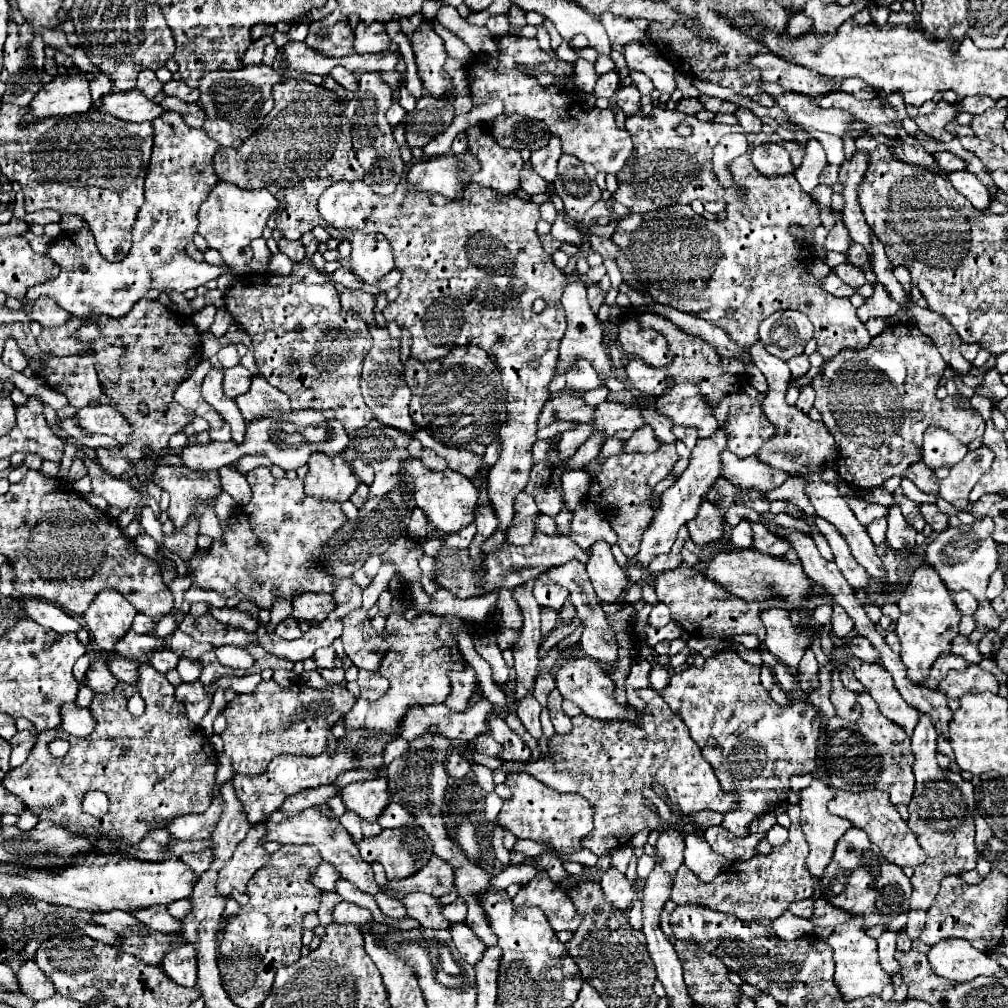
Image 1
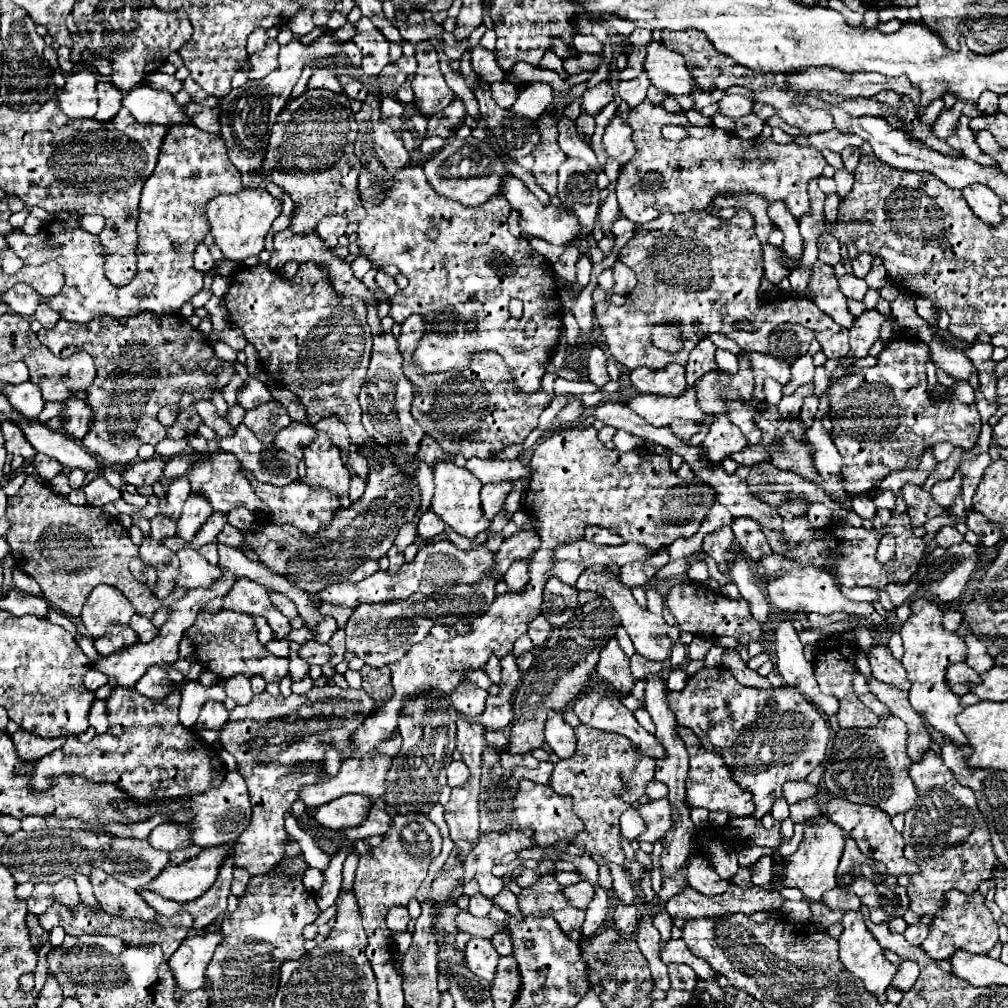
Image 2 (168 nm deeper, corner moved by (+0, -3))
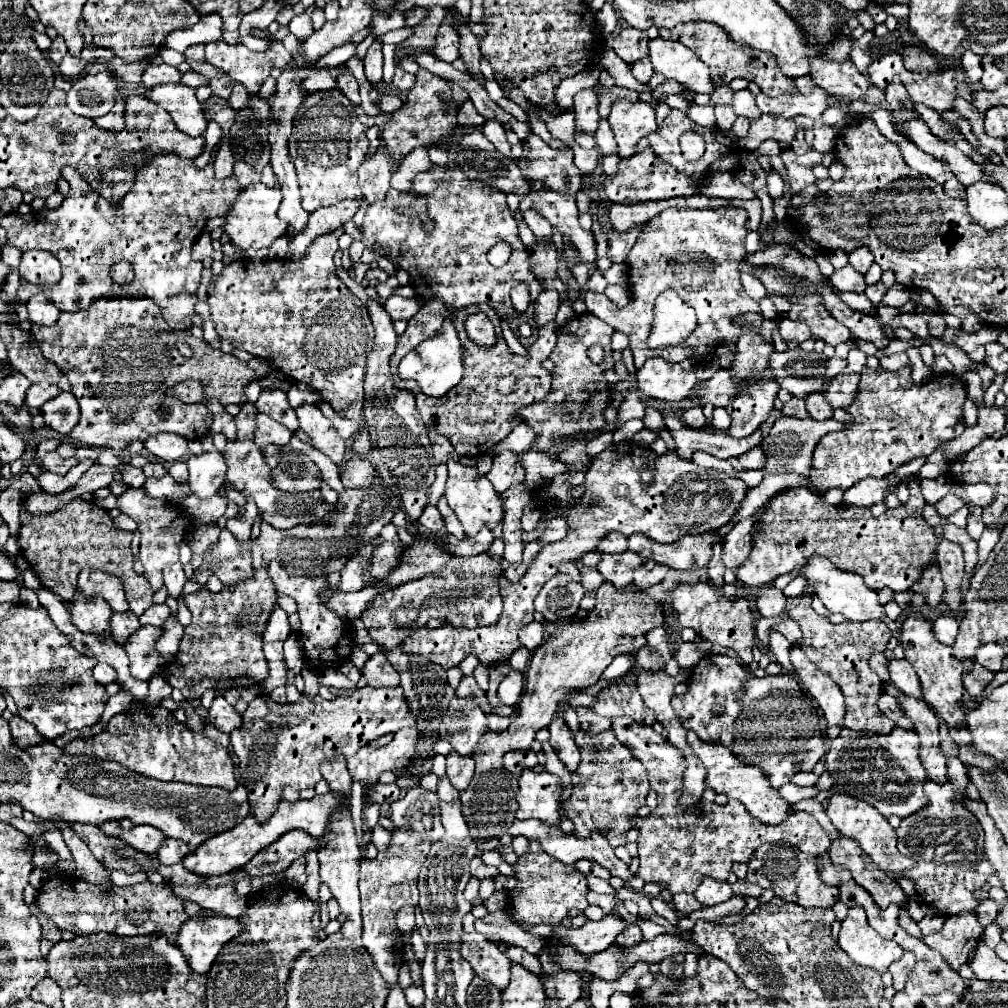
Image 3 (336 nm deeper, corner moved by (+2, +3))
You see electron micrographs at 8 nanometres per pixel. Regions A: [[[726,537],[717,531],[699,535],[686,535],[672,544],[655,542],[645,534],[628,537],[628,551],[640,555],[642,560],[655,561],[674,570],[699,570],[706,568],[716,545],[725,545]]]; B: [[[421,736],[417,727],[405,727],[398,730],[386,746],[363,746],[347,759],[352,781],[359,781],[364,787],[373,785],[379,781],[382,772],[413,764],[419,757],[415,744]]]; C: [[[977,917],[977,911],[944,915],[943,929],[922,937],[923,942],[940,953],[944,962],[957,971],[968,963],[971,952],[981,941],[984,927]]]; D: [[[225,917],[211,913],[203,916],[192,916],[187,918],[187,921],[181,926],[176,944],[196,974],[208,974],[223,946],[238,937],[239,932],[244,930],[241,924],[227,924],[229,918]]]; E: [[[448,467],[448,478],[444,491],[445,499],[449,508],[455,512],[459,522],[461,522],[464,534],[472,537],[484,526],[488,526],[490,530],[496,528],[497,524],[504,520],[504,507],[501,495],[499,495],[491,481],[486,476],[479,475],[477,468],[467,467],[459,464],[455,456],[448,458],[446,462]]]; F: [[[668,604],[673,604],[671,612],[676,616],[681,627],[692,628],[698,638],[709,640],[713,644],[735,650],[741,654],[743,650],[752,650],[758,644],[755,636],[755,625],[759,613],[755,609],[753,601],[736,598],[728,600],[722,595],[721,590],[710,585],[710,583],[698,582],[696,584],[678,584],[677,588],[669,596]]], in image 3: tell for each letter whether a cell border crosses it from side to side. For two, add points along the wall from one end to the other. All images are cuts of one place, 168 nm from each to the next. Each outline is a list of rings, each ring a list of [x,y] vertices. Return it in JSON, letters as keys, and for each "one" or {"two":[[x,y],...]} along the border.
{"A":"one","B":"one","C":"one","D":"one","E":"one","F":"one"}

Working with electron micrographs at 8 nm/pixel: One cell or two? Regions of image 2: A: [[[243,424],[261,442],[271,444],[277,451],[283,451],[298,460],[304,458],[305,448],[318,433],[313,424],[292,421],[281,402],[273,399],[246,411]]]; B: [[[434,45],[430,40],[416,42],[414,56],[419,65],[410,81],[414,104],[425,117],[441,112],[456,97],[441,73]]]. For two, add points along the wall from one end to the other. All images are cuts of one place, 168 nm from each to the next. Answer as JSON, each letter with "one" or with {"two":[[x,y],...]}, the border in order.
{"A":{"two":[[291,420],[273,436],[271,443]]},"B":"one"}

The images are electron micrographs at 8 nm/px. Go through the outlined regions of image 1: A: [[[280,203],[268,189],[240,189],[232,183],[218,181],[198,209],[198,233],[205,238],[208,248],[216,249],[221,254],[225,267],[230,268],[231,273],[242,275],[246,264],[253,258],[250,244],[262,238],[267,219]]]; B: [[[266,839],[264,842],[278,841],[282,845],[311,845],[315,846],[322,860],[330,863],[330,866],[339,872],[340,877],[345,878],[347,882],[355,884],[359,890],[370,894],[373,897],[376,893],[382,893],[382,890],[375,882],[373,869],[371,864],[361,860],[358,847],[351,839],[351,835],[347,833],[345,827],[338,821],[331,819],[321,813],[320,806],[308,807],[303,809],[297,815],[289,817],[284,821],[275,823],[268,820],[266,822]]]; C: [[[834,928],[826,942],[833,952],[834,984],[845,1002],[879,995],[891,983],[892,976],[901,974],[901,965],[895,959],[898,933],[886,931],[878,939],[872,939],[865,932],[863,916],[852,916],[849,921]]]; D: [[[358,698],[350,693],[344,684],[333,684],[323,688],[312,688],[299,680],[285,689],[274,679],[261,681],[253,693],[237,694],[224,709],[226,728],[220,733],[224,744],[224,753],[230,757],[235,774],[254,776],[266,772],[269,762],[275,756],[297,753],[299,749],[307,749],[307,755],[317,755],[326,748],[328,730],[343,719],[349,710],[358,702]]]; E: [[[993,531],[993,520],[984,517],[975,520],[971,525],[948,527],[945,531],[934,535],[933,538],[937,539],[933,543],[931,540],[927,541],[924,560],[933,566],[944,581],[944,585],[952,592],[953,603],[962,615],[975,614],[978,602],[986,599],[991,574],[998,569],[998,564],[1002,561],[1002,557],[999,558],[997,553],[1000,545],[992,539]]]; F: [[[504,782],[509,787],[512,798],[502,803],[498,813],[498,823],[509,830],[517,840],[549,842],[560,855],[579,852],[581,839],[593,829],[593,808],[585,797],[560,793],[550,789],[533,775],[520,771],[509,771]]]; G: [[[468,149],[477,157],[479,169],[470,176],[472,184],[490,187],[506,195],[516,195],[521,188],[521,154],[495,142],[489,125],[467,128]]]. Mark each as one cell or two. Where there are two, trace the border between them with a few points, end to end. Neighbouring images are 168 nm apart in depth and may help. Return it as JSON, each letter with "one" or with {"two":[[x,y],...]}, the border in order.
{"A":"one","B":"one","C":{"two":[[876,939],[879,964],[891,976]]},"D":"one","E":{"two":[[952,592],[962,589],[968,590],[978,601]]},"F":"one","G":"one"}

